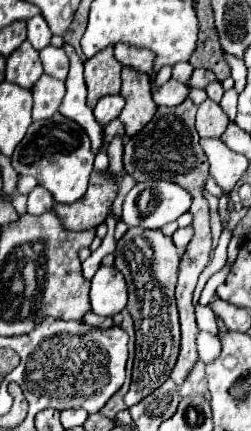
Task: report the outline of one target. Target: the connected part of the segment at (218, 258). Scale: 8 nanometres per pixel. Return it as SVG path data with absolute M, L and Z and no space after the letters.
M225 230L225 232L221 234L221 238L219 238L217 248L213 250L213 258L211 258L209 266L207 266L207 268L203 270L203 274L200 274L199 276L197 286L193 293L193 305L195 308L207 280L215 274L217 270L221 270L221 266L225 264L225 260L227 260L227 244L229 244L229 240L231 240L231 232Z

